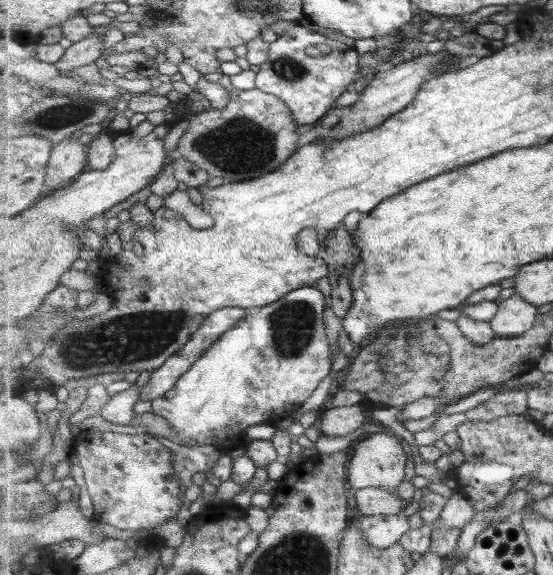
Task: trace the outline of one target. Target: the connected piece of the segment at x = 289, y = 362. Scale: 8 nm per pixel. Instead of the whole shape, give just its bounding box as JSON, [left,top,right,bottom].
[153,286,335,449]

